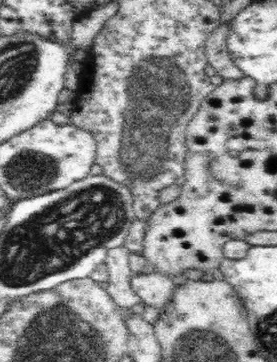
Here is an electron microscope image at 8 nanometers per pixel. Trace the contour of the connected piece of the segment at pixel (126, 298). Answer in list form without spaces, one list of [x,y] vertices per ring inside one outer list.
[[[125,245],[118,248],[110,248],[106,252],[103,267],[108,273],[106,291],[113,301],[119,306],[119,310],[129,310],[134,304],[140,304],[141,298],[130,286],[130,276],[133,272],[128,267],[128,255],[130,250]]]

